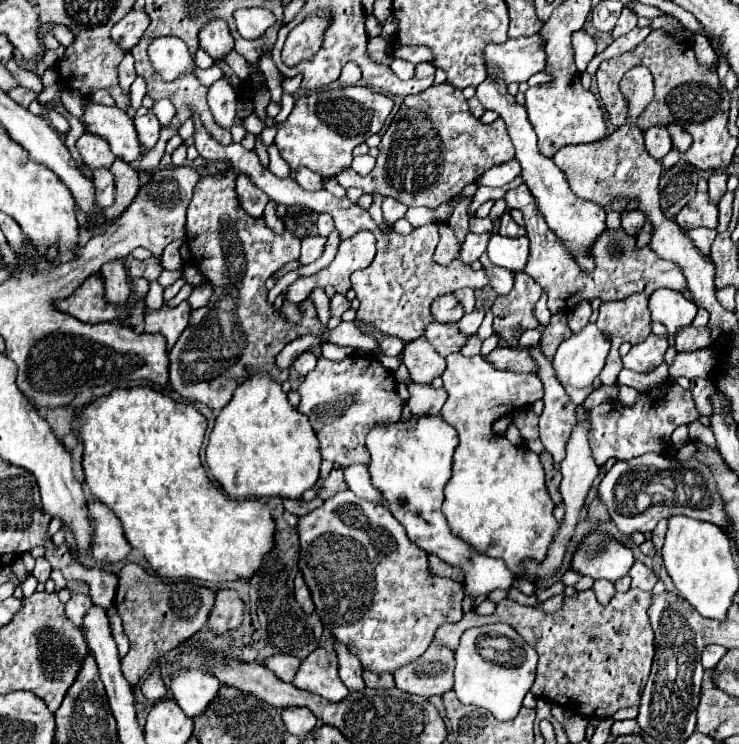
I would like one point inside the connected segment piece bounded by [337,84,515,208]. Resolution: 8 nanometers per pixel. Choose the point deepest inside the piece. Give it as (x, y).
(434, 147)

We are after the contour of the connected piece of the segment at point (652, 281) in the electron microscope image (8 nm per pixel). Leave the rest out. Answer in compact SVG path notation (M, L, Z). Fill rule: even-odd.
M525 184L509 190L505 194L505 200L507 200L509 208L517 208L523 212L527 238L531 242L529 244L529 260L527 260L527 266L523 272L529 274L547 292L547 308L551 314L567 312L567 310L575 308L579 302L593 300L593 298L599 298L601 302L605 302L605 300L621 300L631 294L637 294L637 292L645 292L647 296L651 296L657 288L671 288L677 292L687 290L685 276L677 264L659 258L657 254L653 254L653 250L649 250L649 246L639 248L637 238L629 236L623 228L603 230L603 234L597 238L597 242L593 242L593 246L589 248L589 254L595 260L595 268L591 272L581 270L581 266L577 266L573 254L569 254L565 244L549 230L545 218L541 218L539 210L535 206L535 198ZM611 242L621 244L619 252L609 250Z

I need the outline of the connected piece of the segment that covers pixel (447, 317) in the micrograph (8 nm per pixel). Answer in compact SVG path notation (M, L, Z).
M445 294L441 298L437 298L431 304L431 312L435 316L437 322L459 322L463 312L463 306L457 302L457 298L453 294Z

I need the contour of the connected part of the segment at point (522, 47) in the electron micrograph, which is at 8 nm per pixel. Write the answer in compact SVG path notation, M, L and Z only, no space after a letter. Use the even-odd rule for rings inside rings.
M541 34L507 40L505 44L489 44L485 48L487 72L497 74L497 78L511 82L527 82L533 74L543 72L547 64L547 54L543 46L545 38Z

